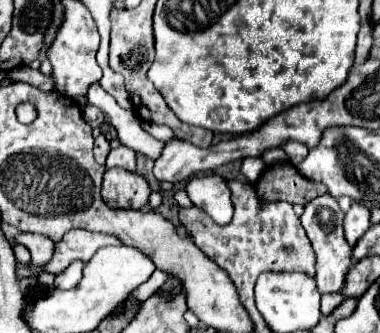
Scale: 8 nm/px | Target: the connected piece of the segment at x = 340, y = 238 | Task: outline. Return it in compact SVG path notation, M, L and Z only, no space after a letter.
M329 193L315 197L313 201L309 201L309 205L305 205L305 211L301 215L301 223L311 239L311 245L315 249L317 255L317 289L319 293L335 293L341 291L343 281L345 281L345 273L351 267L351 247L345 241L345 233L343 233L343 209L339 207L337 199L333 199Z

